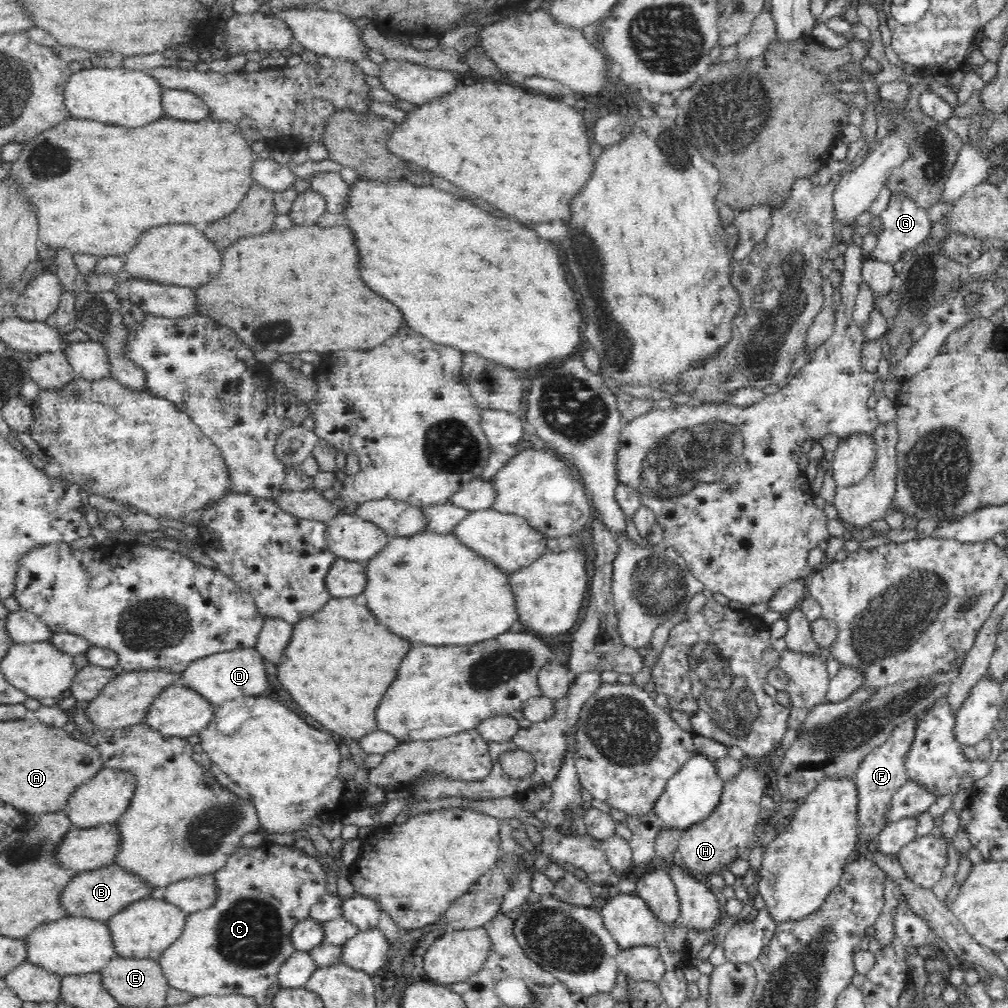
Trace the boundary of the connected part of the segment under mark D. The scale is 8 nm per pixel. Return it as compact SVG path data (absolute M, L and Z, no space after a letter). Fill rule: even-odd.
M255 647L221 652L191 662L182 671L182 686L187 686L209 700L212 706L234 701L241 697L258 696L268 688L268 672L264 657Z

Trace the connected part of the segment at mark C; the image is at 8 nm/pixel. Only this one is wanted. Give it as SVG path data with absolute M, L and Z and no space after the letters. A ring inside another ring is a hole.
M268 842L254 848L242 846L230 856L224 868L214 873L220 887L216 904L206 910L188 913L182 936L157 959L170 986L195 997L234 993L253 997L256 994L266 994L266 990L278 982L282 964L297 951L291 941L294 926L298 921L310 917L314 903L326 894L324 862L338 875L341 875L342 868L347 867L330 854L310 856L304 854L303 850Z

